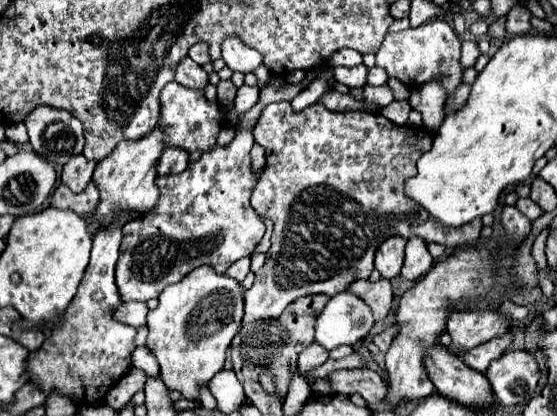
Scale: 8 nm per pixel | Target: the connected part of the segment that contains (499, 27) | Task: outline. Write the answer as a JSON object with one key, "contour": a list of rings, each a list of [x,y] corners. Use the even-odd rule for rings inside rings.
{"contour":[[[502,16],[502,18],[498,18],[496,22],[492,22],[490,24],[490,30],[488,30],[488,34],[492,36],[492,38],[498,38],[498,40],[502,40],[502,38],[506,38],[506,18]]]}

